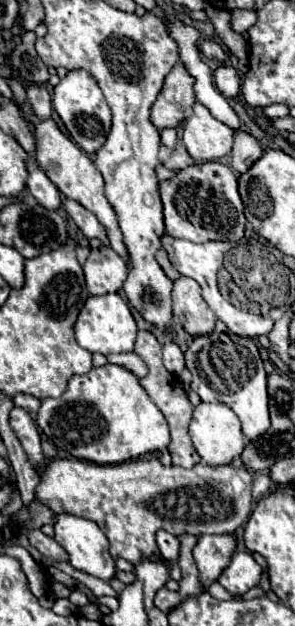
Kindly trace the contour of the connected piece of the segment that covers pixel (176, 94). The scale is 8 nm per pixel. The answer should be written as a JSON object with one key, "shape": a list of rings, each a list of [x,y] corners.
{"shape":[[[176,64],[174,70],[166,76],[164,88],[160,90],[150,110],[152,124],[158,132],[162,132],[164,128],[176,128],[188,118],[190,108],[196,102],[192,86],[194,78],[186,72],[182,64]]]}

